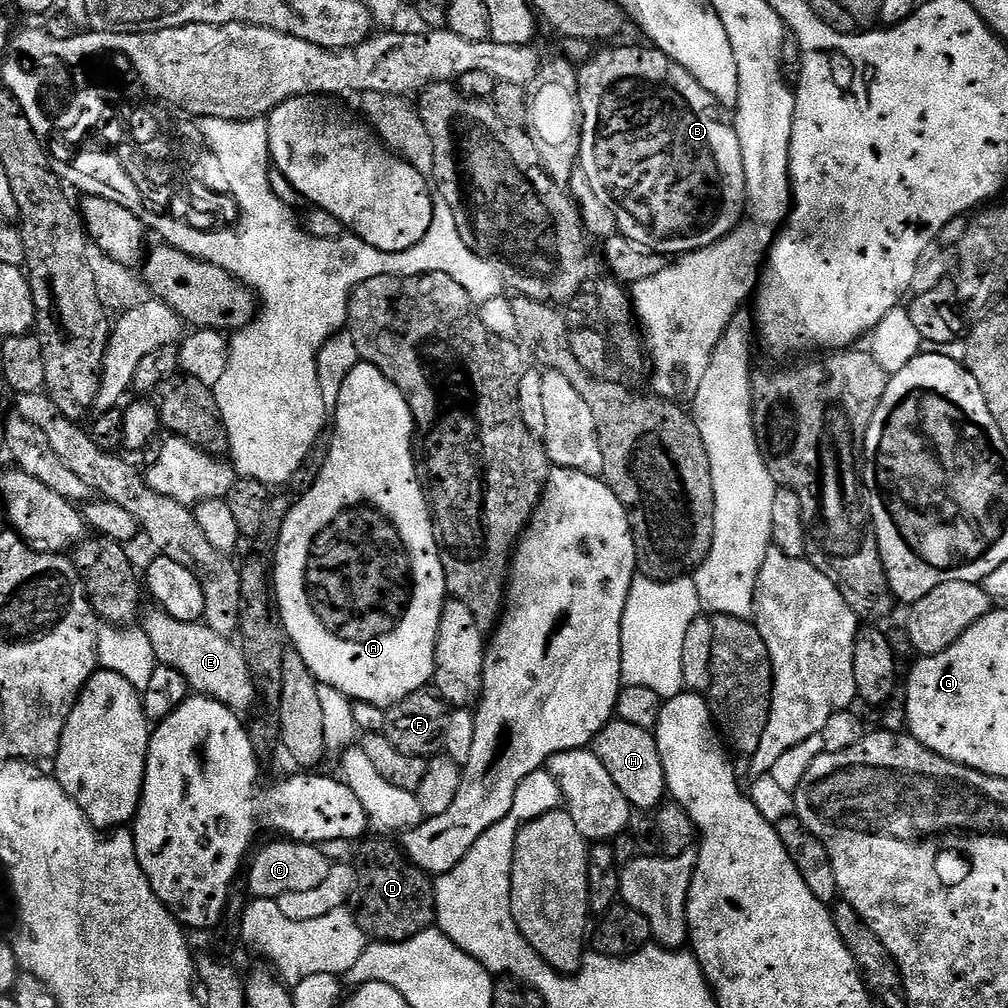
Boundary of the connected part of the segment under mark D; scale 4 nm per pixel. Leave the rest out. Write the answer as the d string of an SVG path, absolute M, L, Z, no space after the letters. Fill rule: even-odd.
M367 840L359 845L361 848L356 896L360 900L360 927L373 941L390 944L398 944L429 931L438 920L433 877L413 864L399 843Z

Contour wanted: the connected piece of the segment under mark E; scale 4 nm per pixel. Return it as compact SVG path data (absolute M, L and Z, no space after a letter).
M159 606L153 609L148 617L143 617L142 627L150 638L150 646L154 646L159 663L174 666L186 678L193 693L222 702L237 714L244 714L247 708L255 706L258 701L258 681L252 676L252 667L239 643L210 630L206 622L182 622Z

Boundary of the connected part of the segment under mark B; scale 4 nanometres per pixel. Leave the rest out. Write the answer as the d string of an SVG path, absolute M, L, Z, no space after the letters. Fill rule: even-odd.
M655 46L648 48L612 48L609 52L593 55L579 69L580 77L580 111L582 113L582 135L580 138L579 167L583 175L588 177L590 186L596 191L595 199L600 200L612 211L616 219L619 235L630 238L634 242L642 242L642 246L650 246L650 250L660 253L665 258L679 258L690 252L698 252L717 244L726 234L730 234L746 216L748 187L746 186L746 170L742 146L738 142L738 134L731 123L724 121L725 113L720 103L691 76L682 66L678 66L665 52Z

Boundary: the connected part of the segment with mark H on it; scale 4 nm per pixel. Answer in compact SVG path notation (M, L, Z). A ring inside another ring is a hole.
M613 718L598 733L590 748L596 753L602 766L610 770L610 778L614 778L614 786L622 790L622 794L633 809L656 810L665 803L668 783L653 733L642 730L642 726L630 726L630 722L626 722L623 718Z

